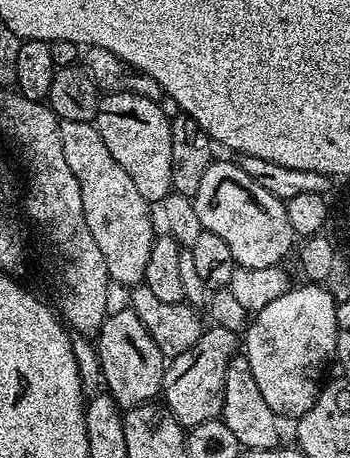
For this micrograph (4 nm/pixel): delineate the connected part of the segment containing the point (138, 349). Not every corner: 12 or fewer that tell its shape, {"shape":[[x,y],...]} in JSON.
{"shape":[[110,313],[95,334],[118,409],[162,392],[167,359],[143,319]]}

